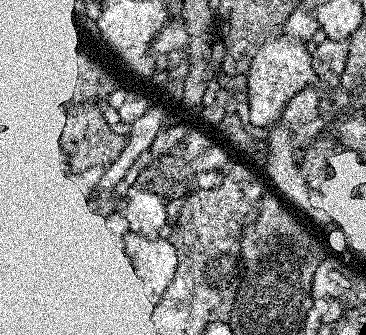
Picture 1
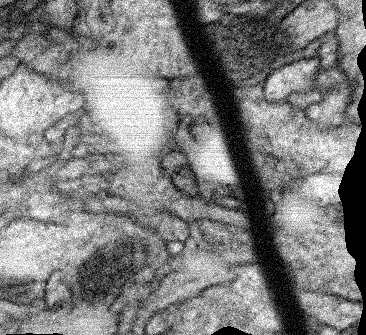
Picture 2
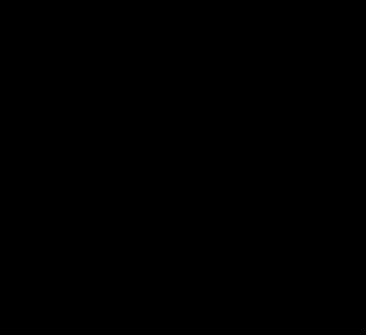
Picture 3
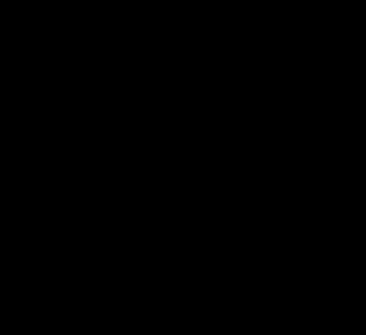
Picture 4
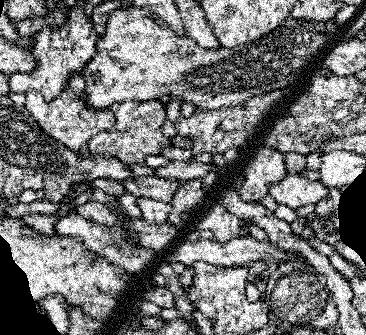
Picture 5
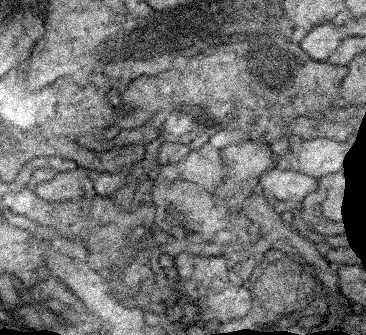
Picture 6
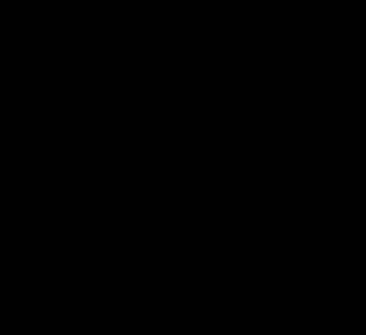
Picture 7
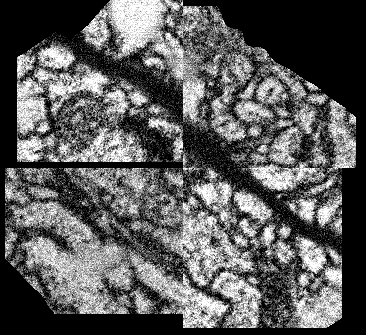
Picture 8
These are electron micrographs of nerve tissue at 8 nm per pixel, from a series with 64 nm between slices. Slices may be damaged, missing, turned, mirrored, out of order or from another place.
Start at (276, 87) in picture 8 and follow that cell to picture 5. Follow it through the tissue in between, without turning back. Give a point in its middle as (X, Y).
(180, 332)

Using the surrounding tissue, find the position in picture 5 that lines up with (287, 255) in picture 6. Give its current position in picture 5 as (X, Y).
(299, 265)

